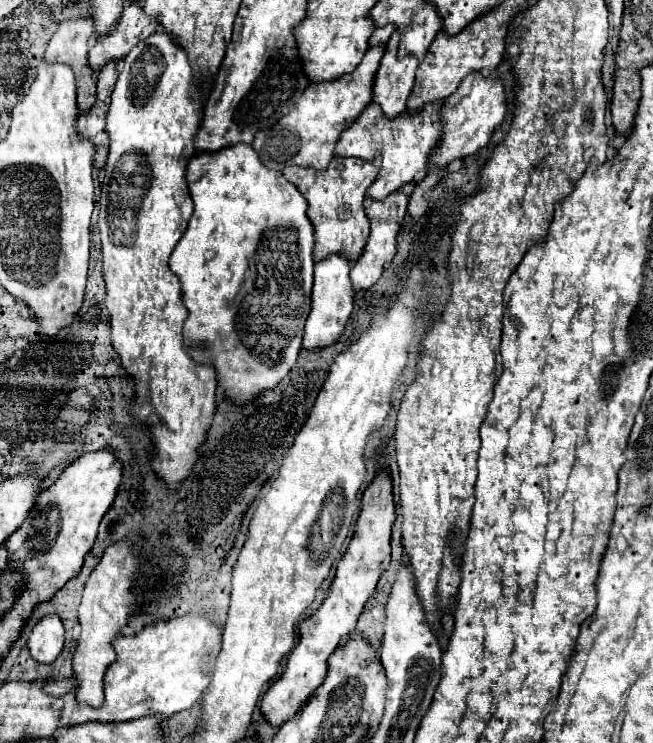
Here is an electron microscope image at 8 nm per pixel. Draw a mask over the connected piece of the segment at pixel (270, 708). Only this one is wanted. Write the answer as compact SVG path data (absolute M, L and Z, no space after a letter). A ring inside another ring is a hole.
M381 462L377 476L363 492L361 514L355 524L355 534L347 546L347 552L337 564L337 574L329 588L327 598L323 600L323 604L315 614L311 614L299 624L299 644L287 656L285 672L281 674L279 680L275 680L269 686L269 690L261 698L261 712L267 724L281 726L287 720L291 720L295 716L295 708L299 712L299 708L309 700L309 696L317 690L317 686L323 684L327 676L327 658L341 644L341 640L349 638L355 632L359 614L363 612L367 600L371 598L379 578L389 568L389 560L391 560L389 538L391 538L393 522L395 522L393 482L387 474L385 462Z

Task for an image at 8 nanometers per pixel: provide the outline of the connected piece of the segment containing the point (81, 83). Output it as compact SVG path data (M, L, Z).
M79 18L79 20L65 20L61 22L59 30L53 34L53 38L47 44L45 50L45 60L51 64L67 64L75 72L77 80L77 108L79 112L87 112L95 104L95 74L89 68L87 62L87 50L89 50L89 40L93 36L93 20L91 18Z

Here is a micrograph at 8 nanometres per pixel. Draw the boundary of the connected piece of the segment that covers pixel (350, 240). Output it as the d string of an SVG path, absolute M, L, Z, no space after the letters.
M341 158L341 162L331 162L323 172L299 166L289 166L283 170L283 176L307 200L307 216L315 232L315 246L313 246L315 262L331 254L339 254L353 262L359 260L369 236L369 224L363 210L363 200L367 188L373 184L377 176L377 170L379 170L379 160L363 162L359 158Z

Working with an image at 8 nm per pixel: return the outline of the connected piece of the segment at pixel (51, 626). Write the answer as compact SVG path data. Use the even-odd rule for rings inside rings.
M55 614L41 618L29 636L29 652L41 664L51 664L61 654L63 644L65 628Z

